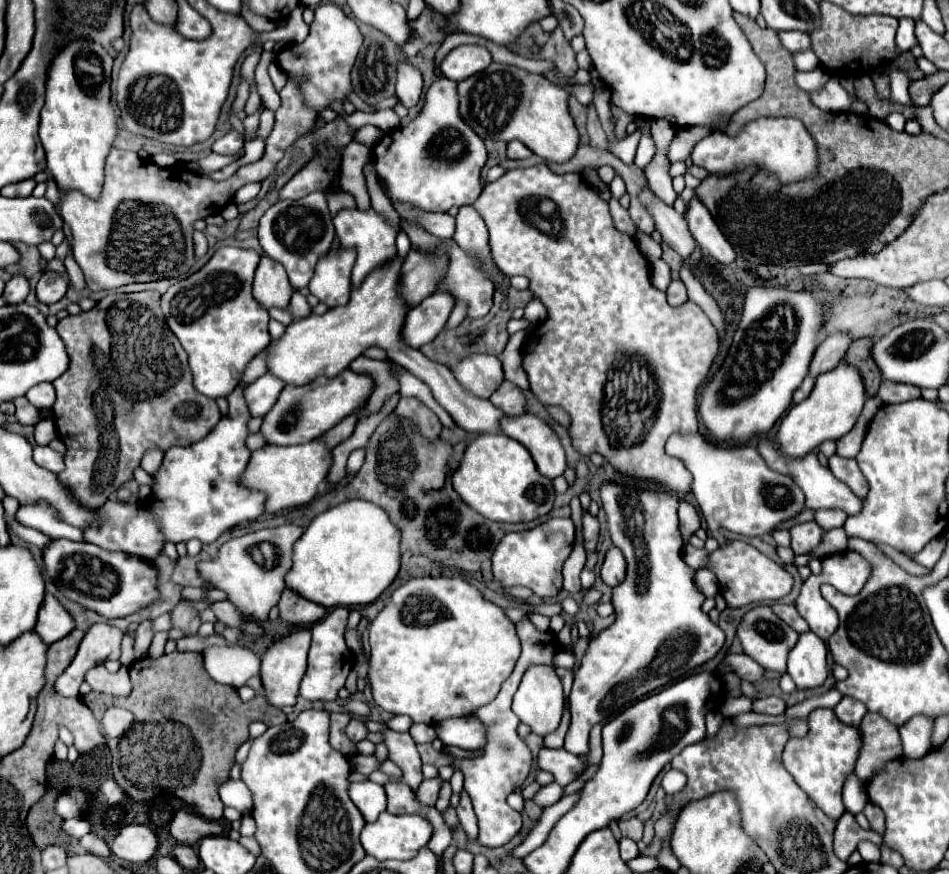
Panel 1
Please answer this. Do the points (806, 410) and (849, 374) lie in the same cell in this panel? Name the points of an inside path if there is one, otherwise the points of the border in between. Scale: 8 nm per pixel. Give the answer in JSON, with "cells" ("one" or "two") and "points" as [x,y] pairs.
{"cells":"one","points":[[833,402]]}

